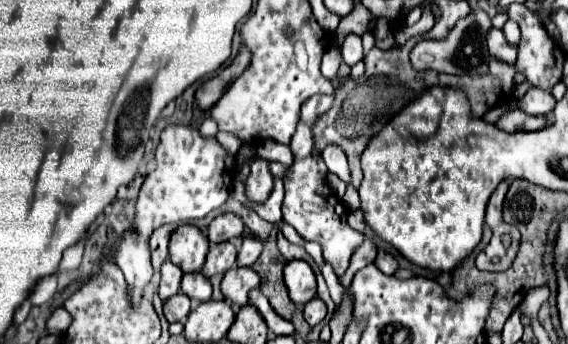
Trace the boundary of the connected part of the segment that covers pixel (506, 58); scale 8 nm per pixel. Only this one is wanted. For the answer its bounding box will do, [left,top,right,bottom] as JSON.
[487,29,517,65]

